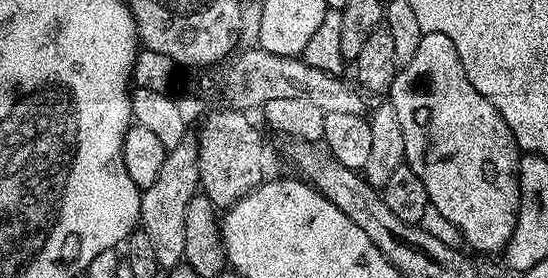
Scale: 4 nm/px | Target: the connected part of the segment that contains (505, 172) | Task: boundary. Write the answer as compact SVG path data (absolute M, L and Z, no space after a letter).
M439 32L422 34L419 48L415 48L415 56L411 56L411 60L398 69L387 98L393 103L395 113L399 118L399 127L402 128L403 145L406 148L404 165L409 166L411 172L415 172L415 176L419 176L419 180L423 180L423 188L427 188L430 207L434 211L438 210L465 237L465 242L471 249L478 250L481 254L500 255L506 244L509 243L511 232L515 232L515 224L519 216L519 204L521 203L521 189L517 179L519 147L513 139L511 128L505 123L501 113L490 104L489 99L483 97L479 92L475 92L471 80L467 80L467 72L463 72L459 52L455 52L455 44L451 44L451 40L447 40L447 36L443 36Z

